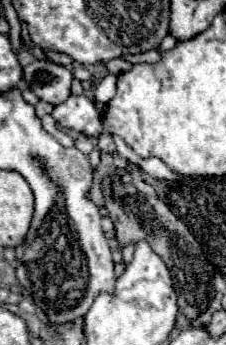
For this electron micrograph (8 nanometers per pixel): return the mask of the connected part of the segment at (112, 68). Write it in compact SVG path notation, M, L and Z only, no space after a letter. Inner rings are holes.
M121 58L112 59L108 61L105 65L108 72L114 75L119 75L123 72L130 70L133 67L131 63L122 60Z

